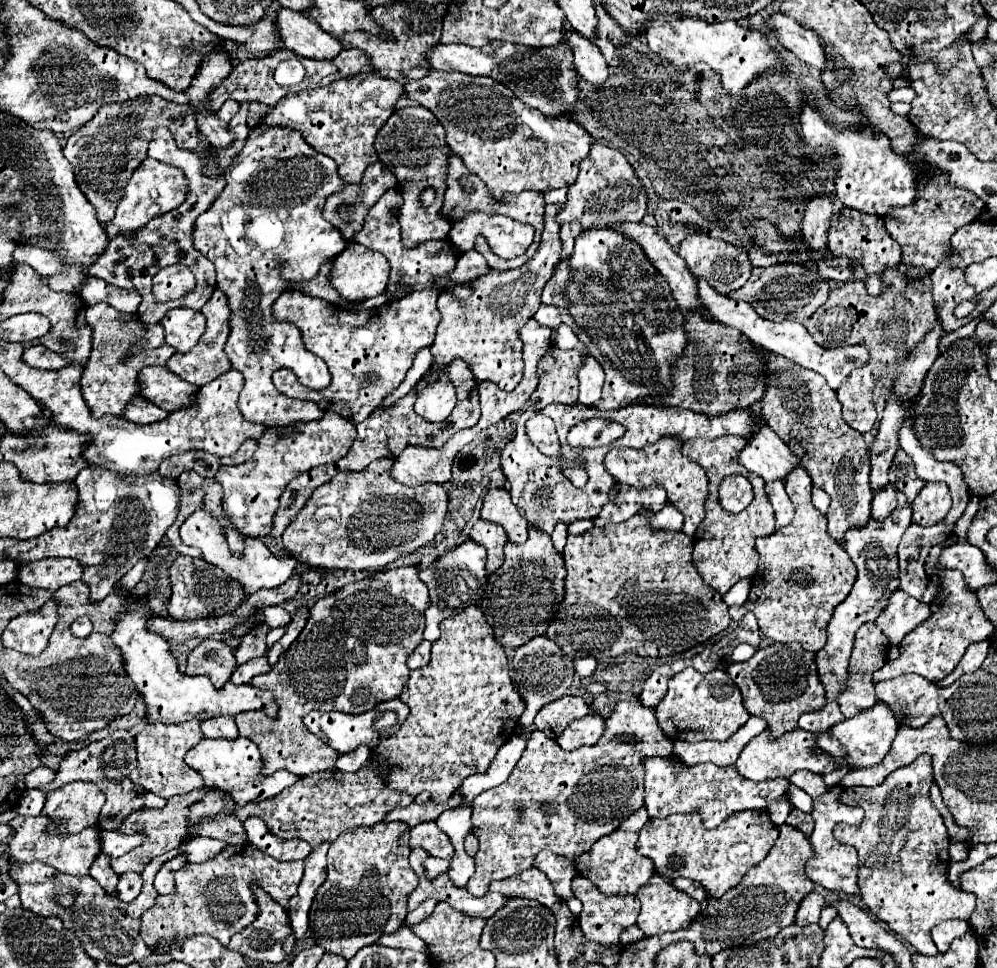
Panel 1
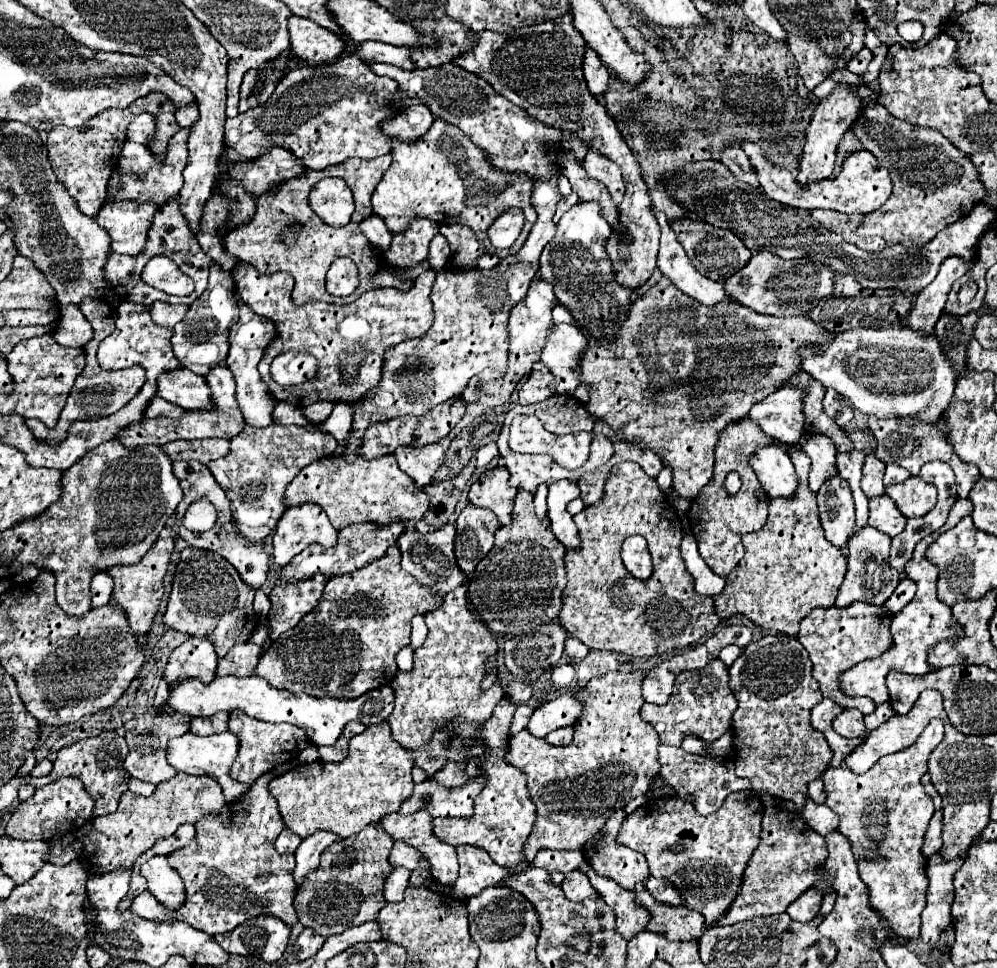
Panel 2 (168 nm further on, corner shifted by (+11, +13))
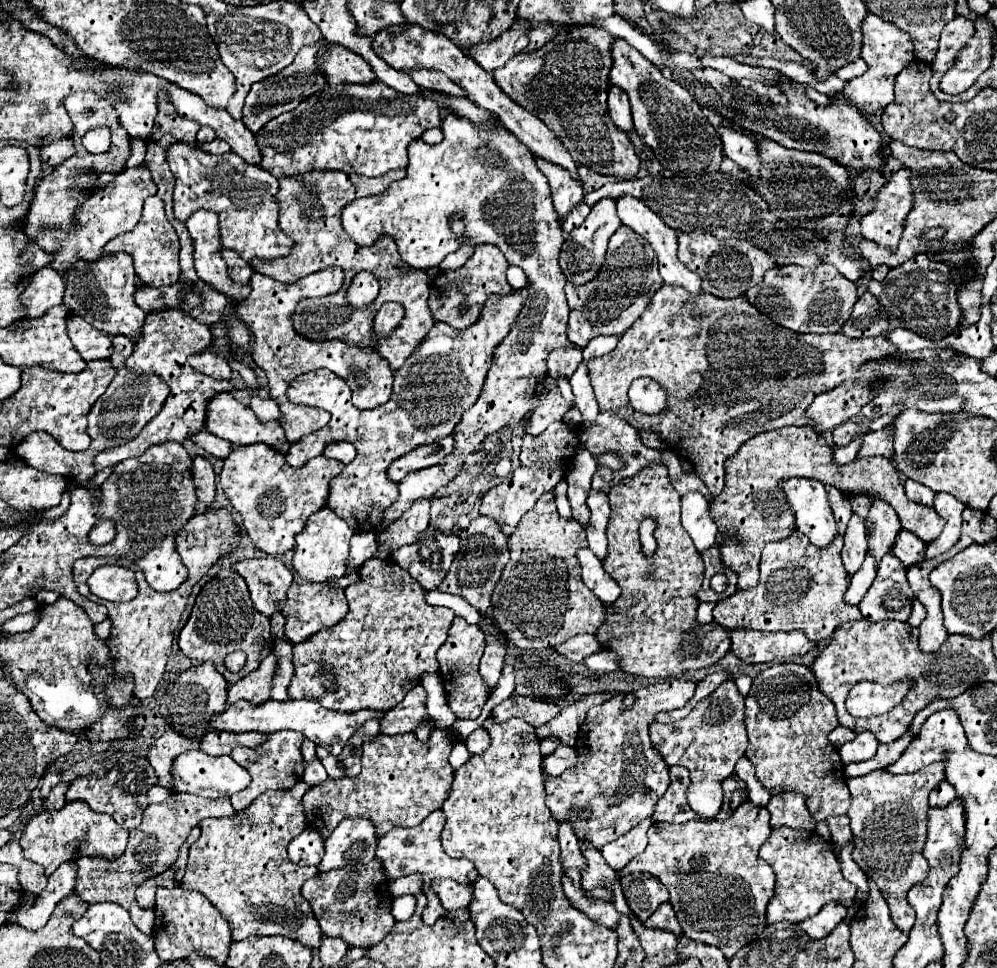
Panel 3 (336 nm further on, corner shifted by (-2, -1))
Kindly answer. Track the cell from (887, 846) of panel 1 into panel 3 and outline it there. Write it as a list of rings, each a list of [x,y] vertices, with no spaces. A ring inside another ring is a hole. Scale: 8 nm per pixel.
[[[946,759],[910,775],[890,775],[886,771],[872,771],[868,775],[846,781],[852,795],[852,807],[848,811],[848,817],[856,845],[852,859],[862,867],[866,875],[874,879],[890,907],[892,921],[906,935],[910,933],[916,919],[914,909],[906,899],[906,893],[912,885],[924,881],[930,871],[928,861],[922,855],[930,811],[928,795],[936,785],[944,781],[944,767]]]

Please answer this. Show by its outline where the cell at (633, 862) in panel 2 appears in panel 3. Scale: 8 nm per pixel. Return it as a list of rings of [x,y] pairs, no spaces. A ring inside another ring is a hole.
[[[646,873],[622,875],[620,883],[630,909],[634,909],[634,913],[642,921],[646,921],[658,909],[660,903],[668,901],[666,887],[654,875],[646,875]]]

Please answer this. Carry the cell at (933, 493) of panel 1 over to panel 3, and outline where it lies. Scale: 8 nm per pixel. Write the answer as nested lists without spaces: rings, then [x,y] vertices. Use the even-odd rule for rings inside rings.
[[[782,427],[748,439],[736,455],[726,461],[726,487],[710,503],[710,517],[720,533],[734,531],[734,535],[730,533],[730,537],[724,537],[720,543],[720,555],[724,567],[730,567],[738,575],[738,589],[752,589],[758,585],[762,547],[770,541],[786,539],[786,535],[796,529],[786,499],[782,491],[778,491],[778,483],[788,477],[812,477],[824,485],[838,487],[846,495],[866,491],[872,497],[886,499],[898,513],[902,527],[912,531],[924,543],[930,543],[940,535],[946,521],[934,511],[934,507],[914,503],[904,495],[899,472],[886,457],[856,459],[844,467],[832,465],[830,457],[832,449],[826,445],[824,437],[806,431],[806,427]]]

